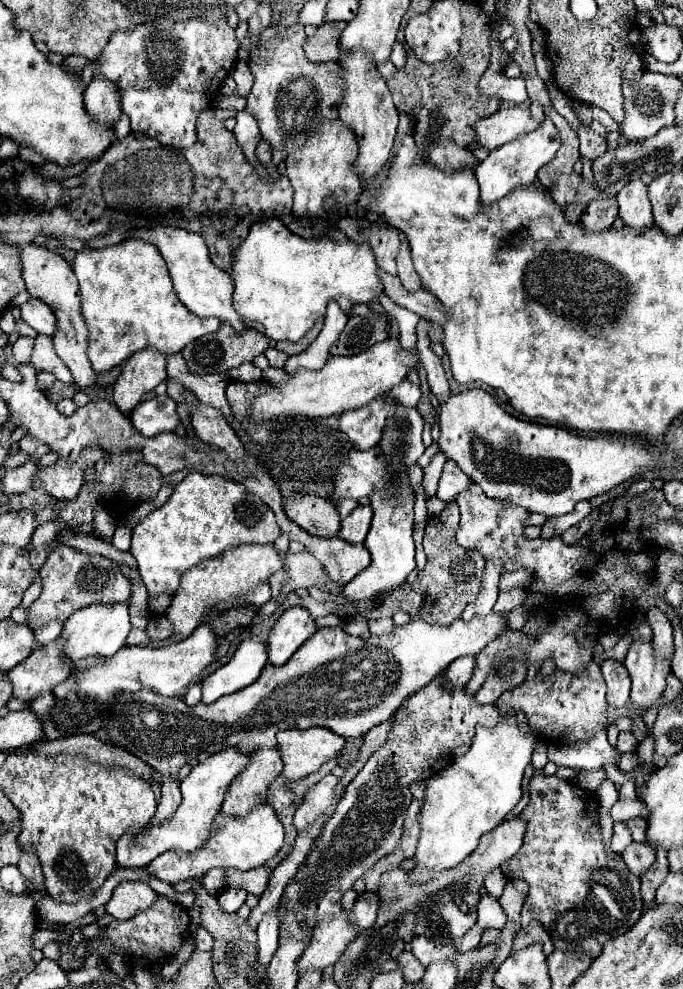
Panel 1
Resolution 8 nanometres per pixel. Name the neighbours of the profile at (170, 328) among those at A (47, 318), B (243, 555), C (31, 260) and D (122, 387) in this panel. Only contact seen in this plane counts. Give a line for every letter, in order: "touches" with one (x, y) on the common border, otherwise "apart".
A: apart
B: apart
C: touches (84, 319)
D: touches (144, 349)

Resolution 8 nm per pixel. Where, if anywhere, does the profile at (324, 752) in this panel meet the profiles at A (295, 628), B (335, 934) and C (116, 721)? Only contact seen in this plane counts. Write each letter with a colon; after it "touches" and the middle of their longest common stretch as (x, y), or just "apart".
A: apart
B: apart
C: touches (314, 725)

